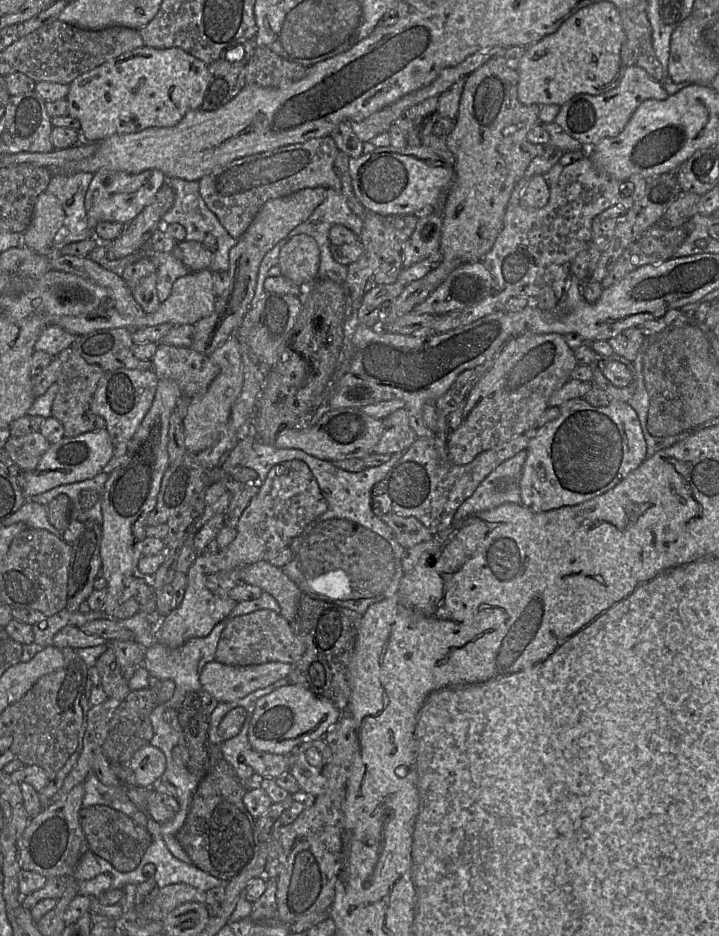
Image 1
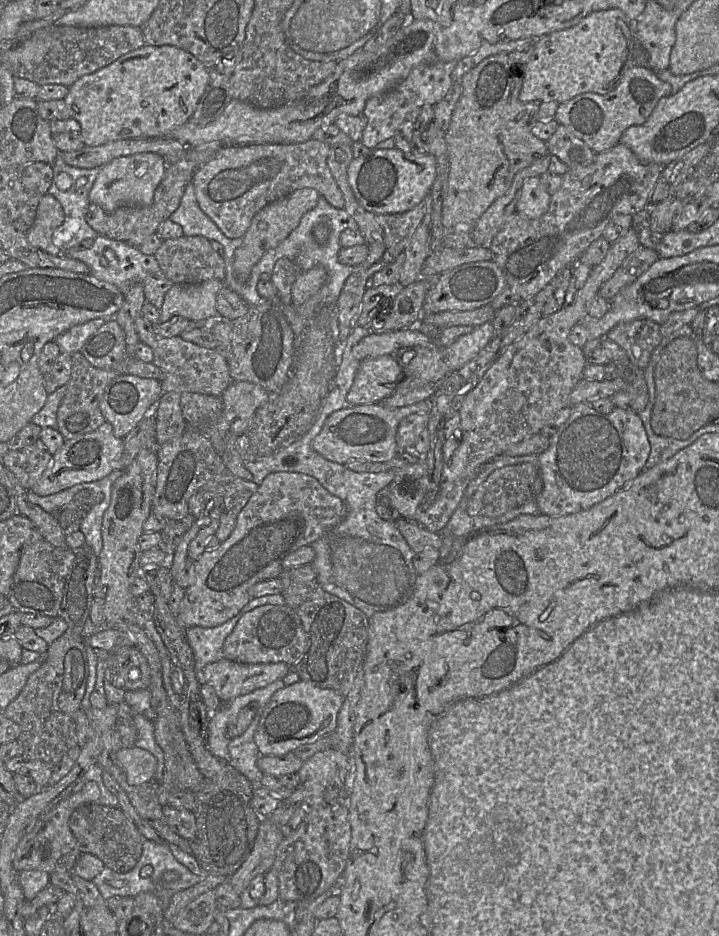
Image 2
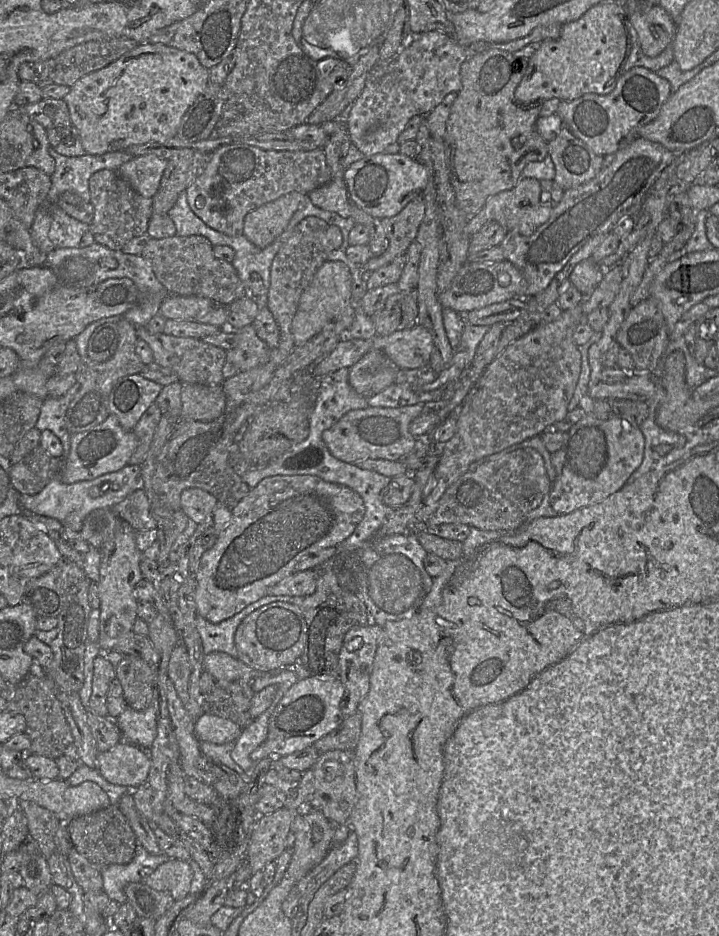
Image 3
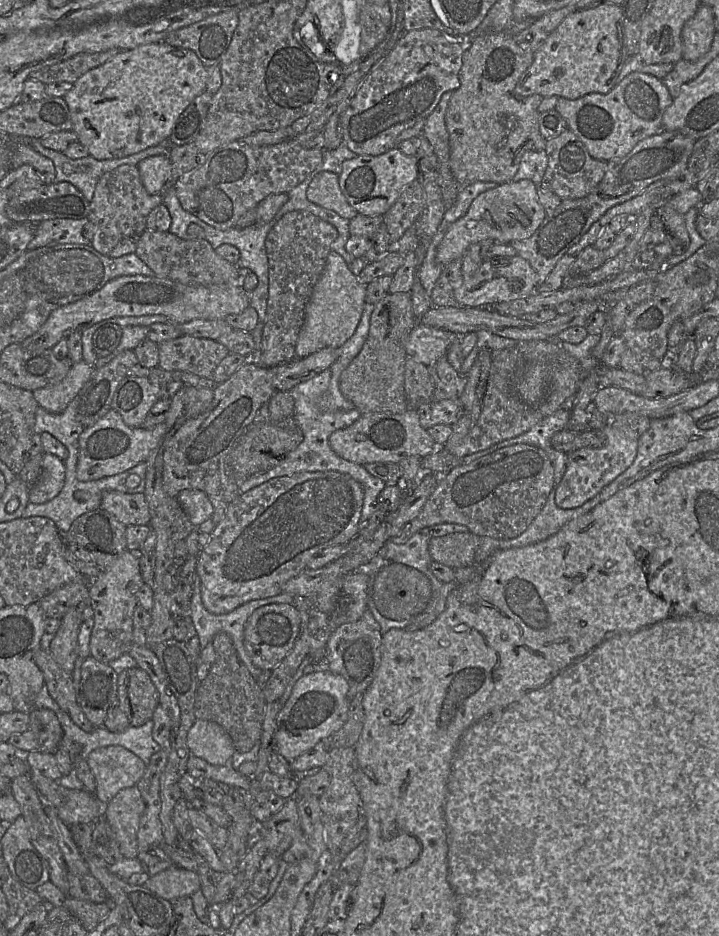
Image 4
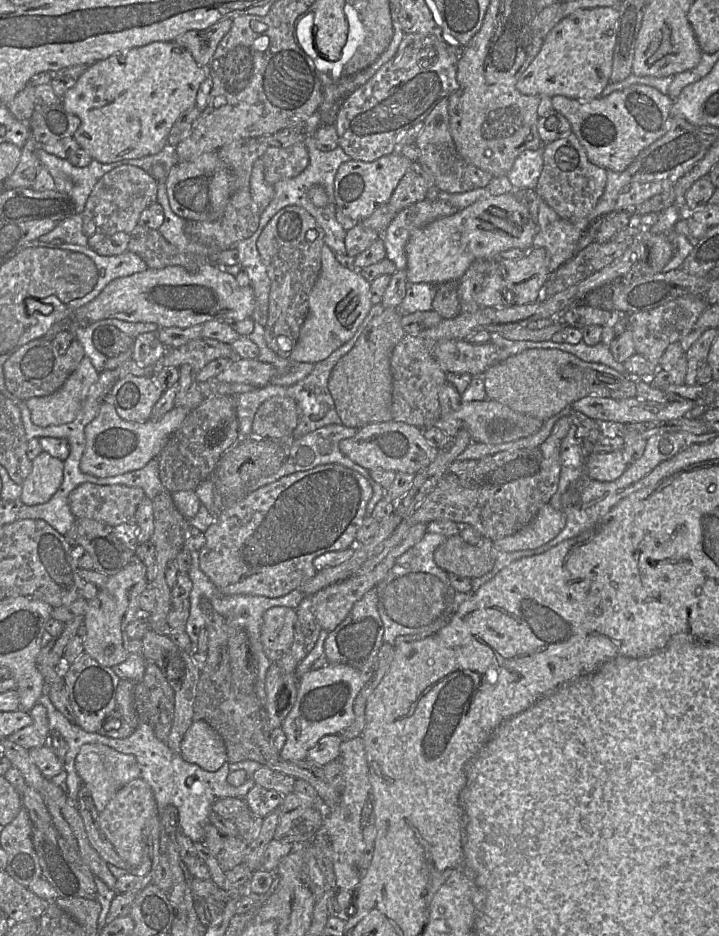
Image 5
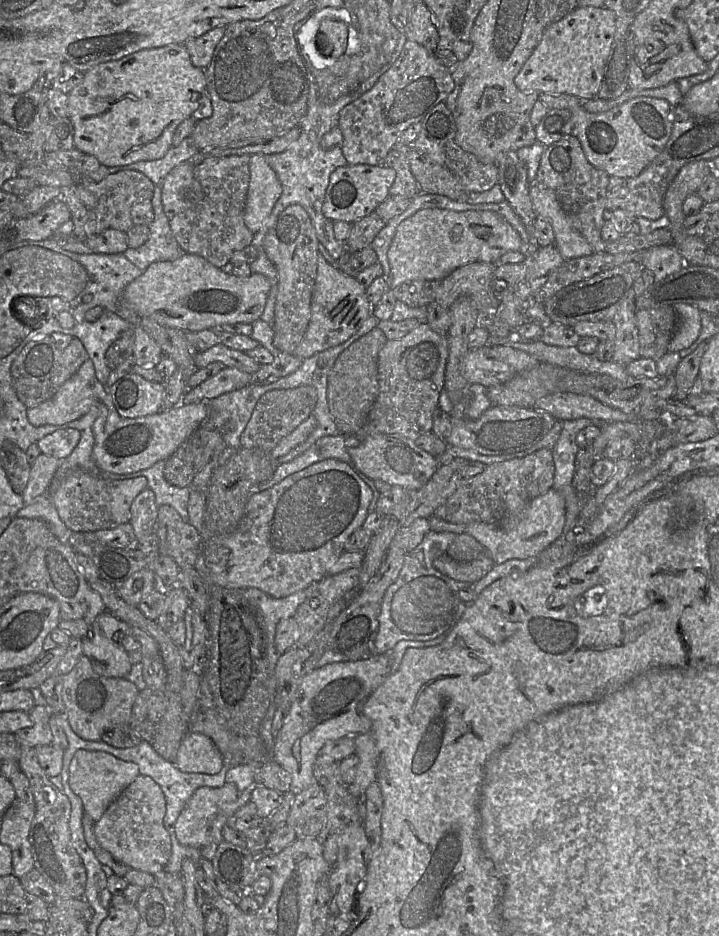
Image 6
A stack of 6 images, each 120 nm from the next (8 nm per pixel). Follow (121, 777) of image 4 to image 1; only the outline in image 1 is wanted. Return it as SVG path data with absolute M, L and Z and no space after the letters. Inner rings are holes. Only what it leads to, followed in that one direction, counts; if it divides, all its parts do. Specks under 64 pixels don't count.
M147 745L133 755L128 766L134 774L136 785L152 787L165 771L166 757L159 748Z

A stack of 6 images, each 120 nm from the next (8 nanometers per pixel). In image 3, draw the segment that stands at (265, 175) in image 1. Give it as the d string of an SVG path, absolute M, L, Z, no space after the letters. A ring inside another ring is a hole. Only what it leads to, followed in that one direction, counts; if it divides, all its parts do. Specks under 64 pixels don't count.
M244 143L214 150L206 166L186 188L191 210L209 227L228 236L243 234L245 216L290 192L309 194L332 180L322 148L310 151L264 150Z

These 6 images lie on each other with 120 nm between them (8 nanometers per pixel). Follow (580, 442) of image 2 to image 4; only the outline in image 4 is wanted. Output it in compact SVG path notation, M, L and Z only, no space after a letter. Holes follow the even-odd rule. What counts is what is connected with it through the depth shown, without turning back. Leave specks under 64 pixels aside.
M608 423L602 430L605 444L602 447L586 447L566 453L566 471L556 489L556 505L562 509L573 509L595 497L599 492L633 463L638 448L638 439L627 437L613 423Z

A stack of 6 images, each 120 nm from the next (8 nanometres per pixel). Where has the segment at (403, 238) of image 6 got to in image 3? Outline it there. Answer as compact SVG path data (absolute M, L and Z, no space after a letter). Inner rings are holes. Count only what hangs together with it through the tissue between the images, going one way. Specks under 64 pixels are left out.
M522 177L514 188L489 197L483 208L468 221L466 233L472 236L485 224L495 221L507 231L516 231L521 235L529 236L548 220L552 208L553 205L550 202L541 201L540 181Z

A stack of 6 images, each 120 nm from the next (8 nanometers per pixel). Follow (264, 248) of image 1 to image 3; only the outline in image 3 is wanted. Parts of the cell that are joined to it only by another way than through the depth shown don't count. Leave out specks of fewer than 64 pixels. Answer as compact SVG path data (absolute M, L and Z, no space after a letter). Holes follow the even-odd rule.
M290 192L252 210L244 218L243 235L258 248L269 246L286 230L305 195Z

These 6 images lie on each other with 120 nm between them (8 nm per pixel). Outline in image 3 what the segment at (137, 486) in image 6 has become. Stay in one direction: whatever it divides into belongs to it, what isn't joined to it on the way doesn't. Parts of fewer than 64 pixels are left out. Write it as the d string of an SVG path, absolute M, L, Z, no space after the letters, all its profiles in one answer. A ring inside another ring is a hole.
M142 488L132 492L111 510L136 531L156 529L156 521L151 514L149 500Z

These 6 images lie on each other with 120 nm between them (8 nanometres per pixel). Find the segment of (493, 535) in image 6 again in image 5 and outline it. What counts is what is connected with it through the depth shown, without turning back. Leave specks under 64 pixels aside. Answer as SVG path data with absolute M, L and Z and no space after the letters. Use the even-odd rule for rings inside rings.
M546 503L528 525L513 535L493 541L493 546L503 552L535 549L558 535L565 523L565 515Z

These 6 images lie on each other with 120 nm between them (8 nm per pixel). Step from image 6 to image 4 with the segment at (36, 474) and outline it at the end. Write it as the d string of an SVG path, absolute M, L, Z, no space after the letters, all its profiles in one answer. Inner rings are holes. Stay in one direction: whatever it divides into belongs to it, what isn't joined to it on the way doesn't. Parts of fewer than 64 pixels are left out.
M44 452L41 474L29 488L29 502L41 504L50 501L60 493L64 482L64 460L54 454Z

